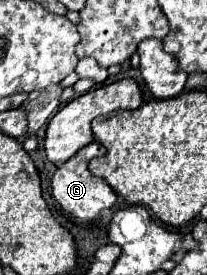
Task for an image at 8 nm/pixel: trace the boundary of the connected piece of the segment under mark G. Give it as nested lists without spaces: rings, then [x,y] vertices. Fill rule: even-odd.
[[[93,141],[93,143],[89,143],[87,147],[83,147],[79,153],[75,153],[71,159],[67,159],[63,165],[59,165],[57,171],[55,171],[55,175],[53,175],[53,179],[51,179],[51,187],[53,187],[51,193],[53,193],[55,201],[57,201],[67,213],[71,213],[71,215],[77,217],[77,219],[93,221],[93,219],[97,219],[97,217],[101,215],[103,209],[113,207],[113,203],[117,201],[115,191],[113,191],[103,179],[93,177],[93,175],[89,173],[89,169],[87,169],[89,161],[91,161],[93,157],[101,157],[103,153],[105,153],[105,147],[103,147],[99,141]]]

